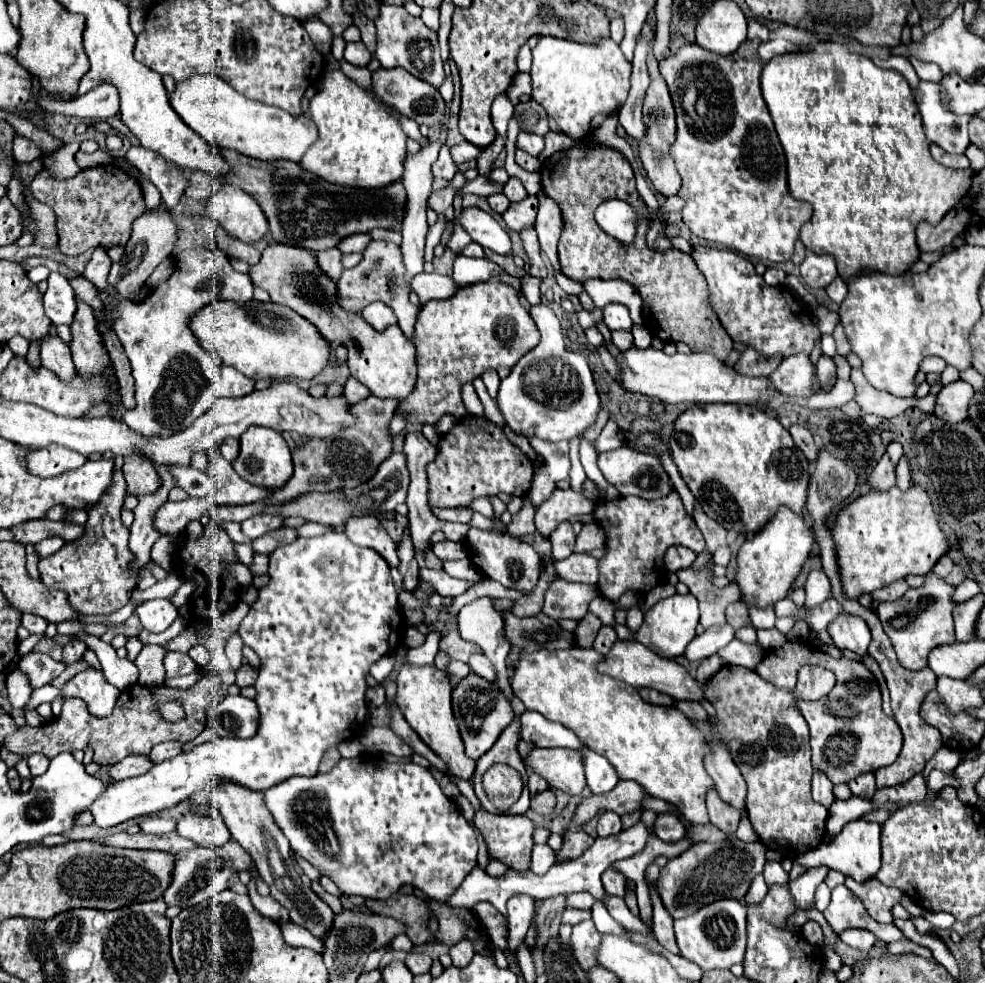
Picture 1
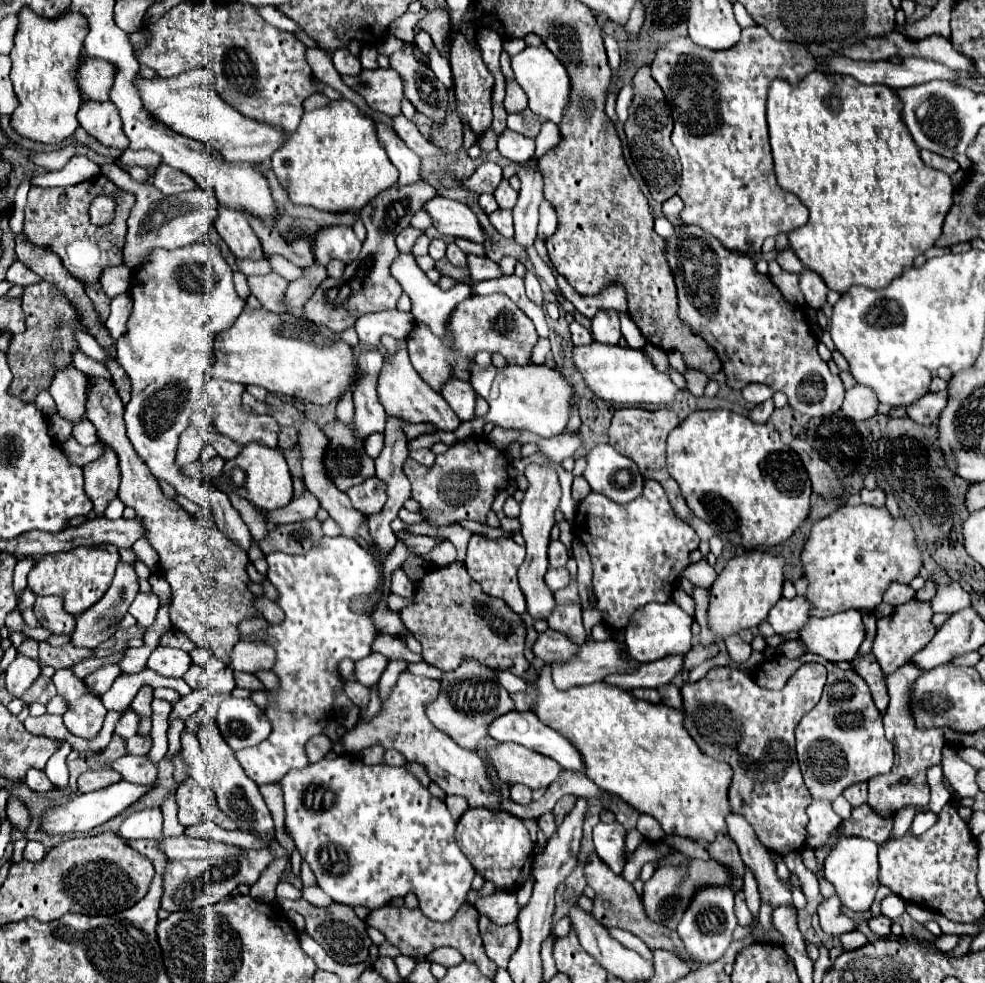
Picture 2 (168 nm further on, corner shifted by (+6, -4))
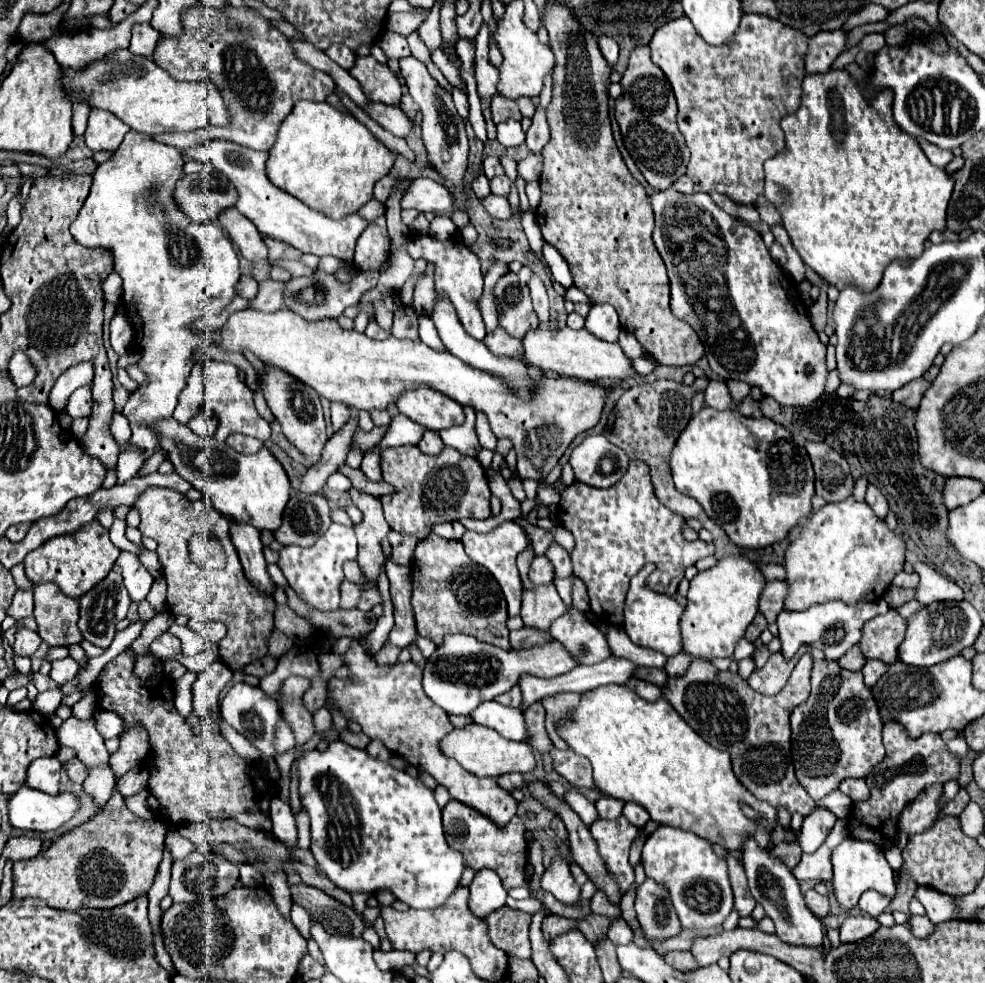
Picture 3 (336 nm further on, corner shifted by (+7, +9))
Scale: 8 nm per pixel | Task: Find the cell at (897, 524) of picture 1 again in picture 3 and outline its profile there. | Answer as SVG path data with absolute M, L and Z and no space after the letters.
M852 496L844 502L826 504L824 508L812 512L812 516L804 522L800 536L786 548L784 554L784 570L788 596L784 600L784 610L800 612L810 608L812 604L842 600L846 604L858 602L876 602L890 588L892 578L904 568L904 538L898 532L892 532L884 520L876 520L872 508L866 502L856 502Z

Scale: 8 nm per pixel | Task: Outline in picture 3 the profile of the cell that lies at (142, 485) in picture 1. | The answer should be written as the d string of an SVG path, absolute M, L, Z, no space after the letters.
M150 488L136 500L134 508L140 510L142 520L138 530L142 532L142 536L150 536L158 542L156 554L168 584L166 600L172 614L186 614L190 618L188 626L196 632L202 632L208 622L226 624L228 634L224 640L220 640L220 660L224 660L224 664L228 664L232 670L242 670L246 664L264 658L268 654L266 640L274 630L276 602L272 596L258 594L246 580L232 540L218 538L228 556L224 572L202 570L190 558L188 552L190 536L210 530L214 526L214 518L210 516L208 504L204 504L204 500L190 502L174 490Z

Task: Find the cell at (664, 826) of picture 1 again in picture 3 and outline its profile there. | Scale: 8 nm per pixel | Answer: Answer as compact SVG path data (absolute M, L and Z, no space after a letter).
M628 802L628 804L624 806L624 812L622 812L622 814L624 814L624 816L628 818L628 822L634 824L636 828L642 828L642 826L650 820L648 812L646 812L642 806L634 804L634 802Z

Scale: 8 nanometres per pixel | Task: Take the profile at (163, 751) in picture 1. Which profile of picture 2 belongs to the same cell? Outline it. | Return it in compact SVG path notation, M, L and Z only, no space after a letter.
M125 755L119 757L113 765L123 779L133 781L133 783L153 783L157 779L157 765L149 761L149 757L137 757L137 755Z

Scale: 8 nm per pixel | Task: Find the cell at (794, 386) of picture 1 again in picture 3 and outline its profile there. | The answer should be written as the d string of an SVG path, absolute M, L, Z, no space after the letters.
M730 380L728 382L728 390L730 390L730 396L732 396L732 402L734 404L740 404L748 396L750 386L748 384L742 384L742 382L736 382L736 380Z

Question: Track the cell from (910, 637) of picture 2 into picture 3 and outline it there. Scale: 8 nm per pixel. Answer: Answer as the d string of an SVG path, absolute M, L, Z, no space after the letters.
M890 608L888 614L876 616L868 620L862 628L862 638L858 642L866 660L882 660L884 664L892 664L896 660L896 652L900 642L904 640L904 624L906 620Z

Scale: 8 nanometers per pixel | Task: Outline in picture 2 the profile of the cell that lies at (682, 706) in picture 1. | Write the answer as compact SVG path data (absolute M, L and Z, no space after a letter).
M663 685L657 689L661 693L661 703L665 703L667 707L675 707L675 709L681 709L683 707L683 697L681 697L681 691L675 687L675 685Z

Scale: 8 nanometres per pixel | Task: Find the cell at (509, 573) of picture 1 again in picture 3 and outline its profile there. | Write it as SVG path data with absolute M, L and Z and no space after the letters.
M504 522L502 526L498 526L496 530L488 532L488 534L478 534L472 530L466 530L466 534L462 536L462 544L466 554L476 560L480 566L488 568L492 572L492 576L498 580L504 598L508 602L508 616L518 616L520 614L520 602L522 602L522 580L516 568L516 556L526 548L526 536L524 530L516 524L516 522Z

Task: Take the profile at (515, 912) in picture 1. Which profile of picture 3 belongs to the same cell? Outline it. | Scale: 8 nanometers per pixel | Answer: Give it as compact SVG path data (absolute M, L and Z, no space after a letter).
M480 870L474 874L474 880L470 884L470 900L468 906L474 916L486 918L496 908L504 906L506 890L500 884L500 878L492 870Z

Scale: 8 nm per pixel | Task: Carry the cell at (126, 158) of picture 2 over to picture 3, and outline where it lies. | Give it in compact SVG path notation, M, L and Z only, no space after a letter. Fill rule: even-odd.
M228 6L226 12L190 8L184 12L184 32L172 40L162 38L154 50L154 60L176 80L194 80L194 60L200 60L206 70L206 80L218 88L230 112L230 124L226 128L204 128L154 136L164 144L172 144L182 150L216 138L252 150L270 150L276 142L280 124L298 100L324 102L336 88L328 74L316 72L314 68L308 68L308 64L296 60L288 38L274 30L268 20L252 8ZM226 16L240 20L242 28L230 30Z

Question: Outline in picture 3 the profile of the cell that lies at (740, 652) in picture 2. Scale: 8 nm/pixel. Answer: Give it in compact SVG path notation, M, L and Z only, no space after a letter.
M742 638L742 640L738 642L738 646L736 646L736 650L734 650L734 656L732 656L732 658L734 658L736 662L740 662L740 660L744 660L744 658L752 656L752 652L754 652L754 646Z

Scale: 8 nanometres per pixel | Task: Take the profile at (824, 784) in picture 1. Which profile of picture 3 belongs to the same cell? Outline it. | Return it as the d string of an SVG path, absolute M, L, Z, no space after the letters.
M814 810L808 818L804 818L798 836L798 844L802 852L816 852L820 844L826 840L826 836L830 834L834 822L836 816L828 810Z

